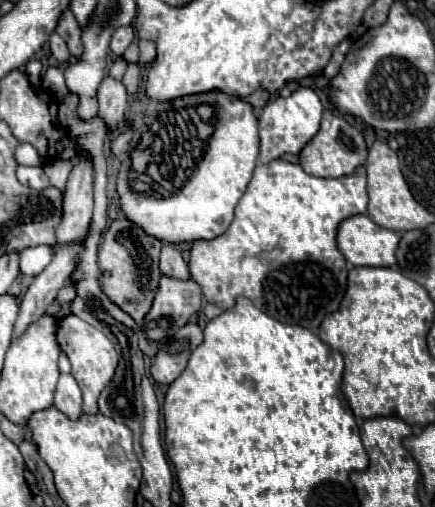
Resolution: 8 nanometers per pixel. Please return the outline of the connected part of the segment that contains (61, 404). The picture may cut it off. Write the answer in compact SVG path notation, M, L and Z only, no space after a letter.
M60 374L54 394L54 406L68 418L78 418L78 414L82 412L82 390L72 374Z

